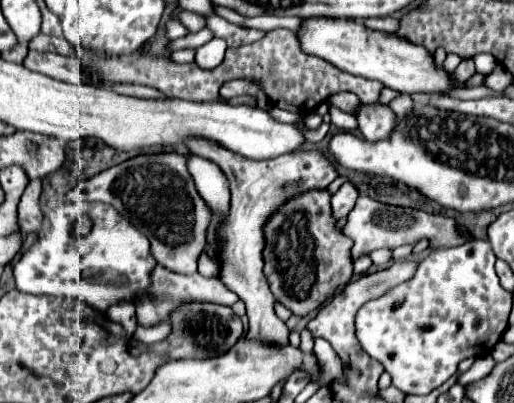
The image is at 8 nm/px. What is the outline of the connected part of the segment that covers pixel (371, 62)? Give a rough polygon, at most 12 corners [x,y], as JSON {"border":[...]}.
{"border":[[307,17],[303,53],[401,93],[455,87],[427,49],[353,19]]}

